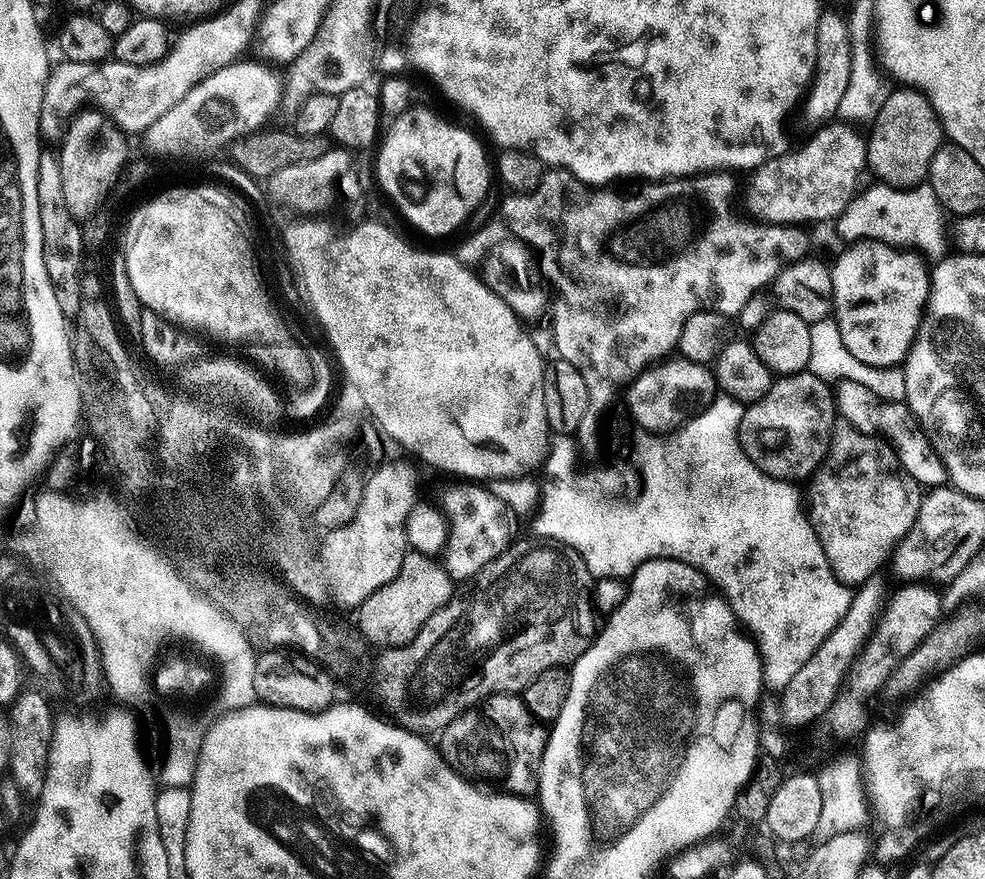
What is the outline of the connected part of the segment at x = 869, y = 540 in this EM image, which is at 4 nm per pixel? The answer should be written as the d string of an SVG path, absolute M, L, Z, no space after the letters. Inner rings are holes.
M843 422L833 427L828 441L828 452L816 471L811 474L807 484L806 511L810 526L814 534L818 534L818 542L834 574L849 586L864 584L871 576L881 571L879 568L883 564L885 567L889 563L897 544L914 524L922 499L921 484L910 478L910 474L906 474L887 440L860 432L854 426Z

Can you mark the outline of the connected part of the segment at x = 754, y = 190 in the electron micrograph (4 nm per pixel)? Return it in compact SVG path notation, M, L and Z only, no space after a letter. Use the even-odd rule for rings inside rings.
M829 122L817 127L816 132L801 148L793 147L783 152L781 156L774 156L765 164L751 169L748 185L743 185L744 208L753 221L765 224L787 224L789 226L808 226L811 220L835 221L846 210L847 204L858 192L856 183L860 175L866 172L868 163L868 145L855 127L846 122Z

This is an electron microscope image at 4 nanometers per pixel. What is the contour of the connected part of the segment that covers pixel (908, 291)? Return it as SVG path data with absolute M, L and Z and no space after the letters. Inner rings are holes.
M858 240L847 245L848 248L836 261L831 261L832 270L832 310L831 315L834 317L838 330L841 332L842 342L846 349L850 350L854 357L864 362L866 366L876 368L897 367L903 365L904 359L908 357L910 346L918 334L920 319L924 317L924 304L928 300L928 282L930 279L930 268L924 261L924 257L914 251L907 251L902 248L895 248L892 245L884 244L878 240Z

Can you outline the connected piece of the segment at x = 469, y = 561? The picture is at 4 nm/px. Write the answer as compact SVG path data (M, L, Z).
M452 482L438 501L448 528L442 549L442 565L454 582L467 582L494 558L502 555L517 535L518 518L492 493L491 487L480 482Z

